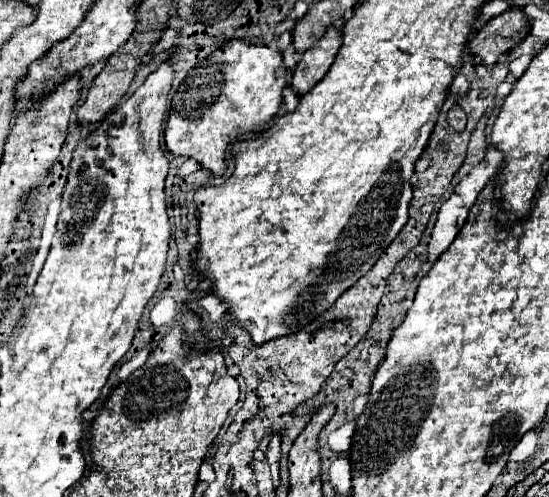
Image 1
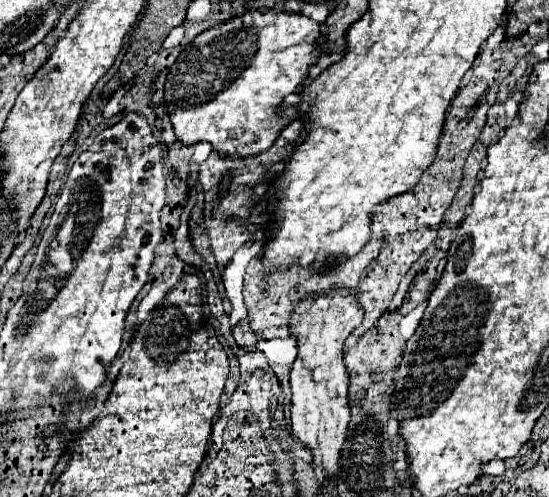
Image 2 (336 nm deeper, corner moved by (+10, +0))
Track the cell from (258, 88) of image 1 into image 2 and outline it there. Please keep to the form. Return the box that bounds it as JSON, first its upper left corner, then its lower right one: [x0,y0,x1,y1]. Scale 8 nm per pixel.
[166,8,320,156]

